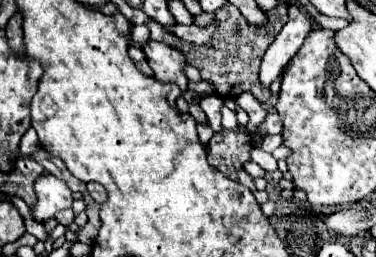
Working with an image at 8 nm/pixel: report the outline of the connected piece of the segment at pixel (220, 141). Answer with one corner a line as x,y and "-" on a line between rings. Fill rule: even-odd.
238,128
238,130
222,130
214,134
208,142
208,162
220,170
224,176
248,186
252,192
256,190
254,180
242,170
242,164
250,160
250,138
248,134

